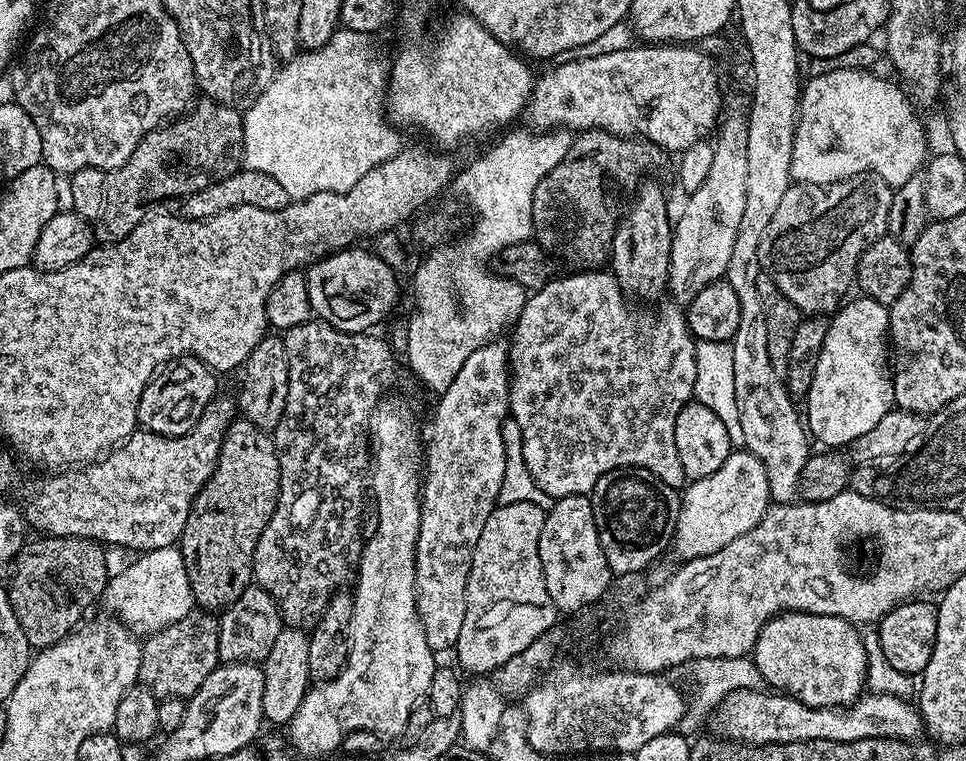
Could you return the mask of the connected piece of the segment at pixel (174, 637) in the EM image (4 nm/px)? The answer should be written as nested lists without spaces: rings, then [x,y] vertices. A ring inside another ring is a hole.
[[[193,610],[186,618],[178,618],[178,622],[151,633],[142,644],[139,683],[160,700],[169,700],[172,696],[193,696],[198,686],[202,686],[202,682],[206,682],[221,663],[219,633],[219,619],[207,610]]]

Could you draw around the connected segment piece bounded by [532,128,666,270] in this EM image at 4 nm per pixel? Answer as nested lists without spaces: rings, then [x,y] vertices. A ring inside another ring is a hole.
[[[597,128],[579,133],[566,158],[534,190],[532,223],[540,247],[549,254],[557,252],[573,264],[573,269],[603,269],[612,255],[612,239],[622,219],[626,197],[642,178],[662,167],[664,159],[664,149],[643,138],[615,136]]]

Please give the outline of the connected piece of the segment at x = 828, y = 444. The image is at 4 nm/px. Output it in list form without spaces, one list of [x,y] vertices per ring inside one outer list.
[[[867,298],[859,299],[849,299],[831,317],[818,366],[814,366],[814,382],[810,382],[806,397],[807,431],[815,443],[820,443],[817,445],[828,450],[850,446],[862,434],[874,430],[896,403],[890,371],[888,308]]]

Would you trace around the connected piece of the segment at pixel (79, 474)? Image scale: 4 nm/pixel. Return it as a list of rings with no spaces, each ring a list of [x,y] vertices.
[[[217,398],[208,403],[202,418],[186,436],[159,436],[147,430],[137,430],[96,463],[49,475],[52,476],[49,480],[30,489],[22,503],[25,519],[29,525],[36,524],[37,533],[46,536],[77,536],[80,540],[95,540],[105,546],[133,548],[136,554],[179,545],[194,498],[198,498],[214,474],[222,442],[237,416],[235,399]]]

